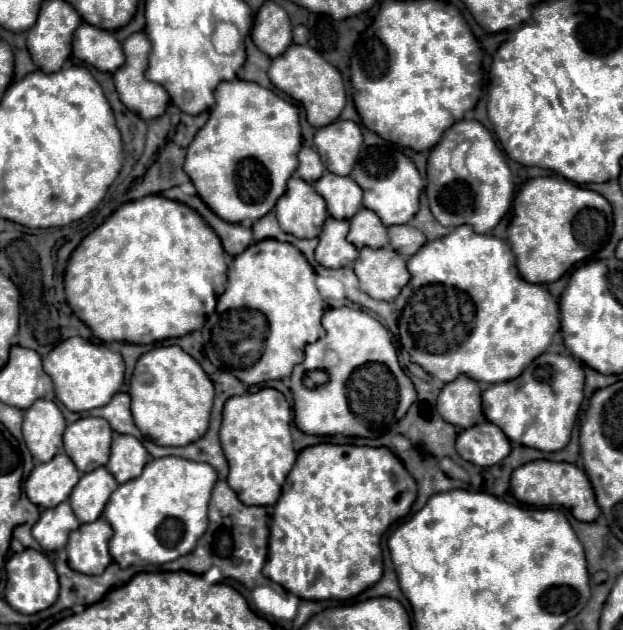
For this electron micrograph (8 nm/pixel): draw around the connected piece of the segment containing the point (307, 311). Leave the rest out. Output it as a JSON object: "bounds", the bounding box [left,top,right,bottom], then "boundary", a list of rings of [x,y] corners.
{"bounds":[217,239,325,385],"boundary":[[[263,239],[247,251],[239,253],[229,267],[229,281],[225,293],[217,301],[217,311],[229,309],[257,309],[261,311],[269,325],[267,345],[261,359],[245,371],[233,371],[233,375],[245,385],[259,385],[271,379],[285,379],[291,375],[293,367],[303,361],[305,345],[315,343],[323,337],[321,315],[325,311],[325,301],[315,287],[315,271],[303,257],[303,253],[291,243],[281,243],[277,239]]]}

